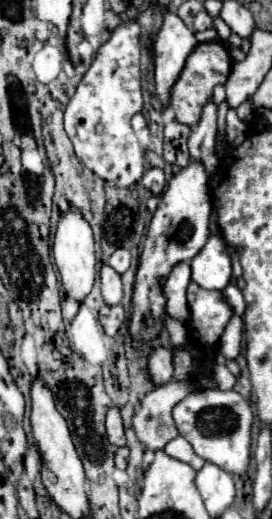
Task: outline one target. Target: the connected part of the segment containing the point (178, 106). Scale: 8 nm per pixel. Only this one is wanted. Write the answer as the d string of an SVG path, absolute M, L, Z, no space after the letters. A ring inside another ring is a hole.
M215 40L215 42L201 42L191 56L185 62L183 72L179 74L177 82L173 84L171 90L171 108L175 112L175 120L193 128L199 124L201 120L201 112L203 106L209 102L209 98L213 96L213 88L217 84L225 84L229 78L229 72L233 68L233 60L229 54L229 44L225 40Z

